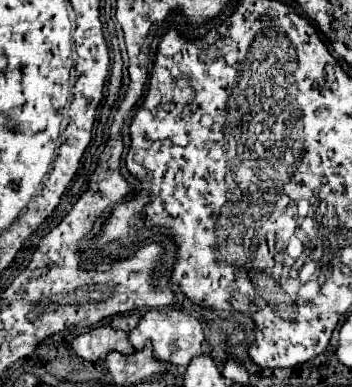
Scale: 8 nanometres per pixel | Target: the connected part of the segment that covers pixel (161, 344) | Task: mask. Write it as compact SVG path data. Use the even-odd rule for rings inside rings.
M175 308L147 310L139 318L139 324L129 332L129 342L133 344L135 350L143 350L143 346L147 342L151 342L155 360L163 360L165 364L173 364L173 366L187 366L193 358L203 354L203 350L201 350L203 328L193 316L187 316Z

